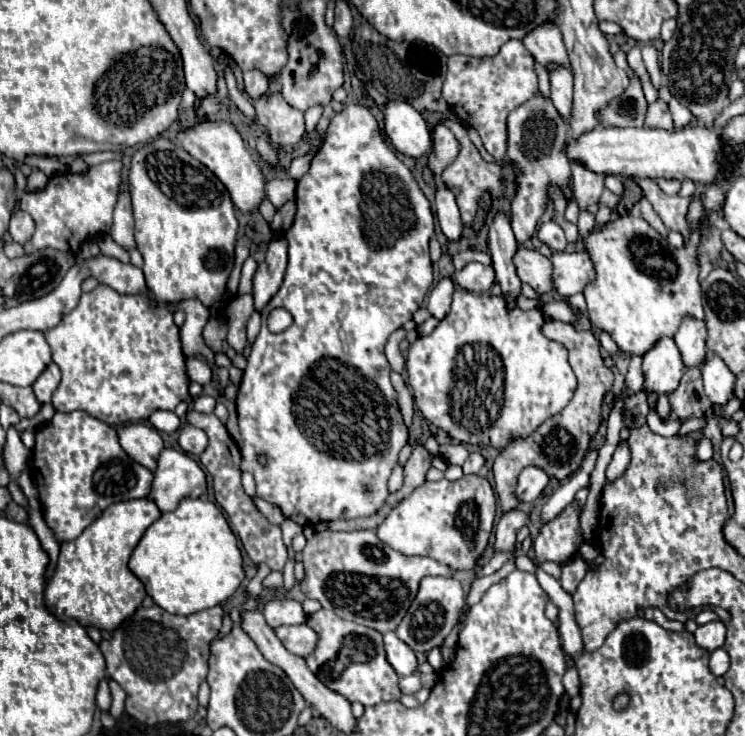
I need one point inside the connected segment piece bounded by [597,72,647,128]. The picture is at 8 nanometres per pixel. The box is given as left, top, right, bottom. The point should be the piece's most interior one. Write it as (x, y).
(628, 110)

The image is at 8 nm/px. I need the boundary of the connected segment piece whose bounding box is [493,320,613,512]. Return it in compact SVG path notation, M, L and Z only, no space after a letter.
M545 320L543 334L567 348L569 364L577 376L579 386L571 402L559 414L547 418L547 422L543 422L543 426L539 426L535 434L529 434L527 438L511 440L495 458L495 464L493 464L495 490L499 494L503 512L513 510L519 504L513 492L517 486L517 476L525 466L537 466L543 472L547 472L549 478L555 478L559 482L567 480L579 468L585 452L589 450L593 436L597 434L597 428L601 422L601 404L605 400L605 394L613 386L613 372L603 364L603 358L599 352L599 340L593 336L593 332L577 330L575 326L565 324L565 322Z

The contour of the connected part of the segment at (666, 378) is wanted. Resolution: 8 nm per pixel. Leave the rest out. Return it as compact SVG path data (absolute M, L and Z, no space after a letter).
M661 338L643 356L643 388L655 394L671 394L683 376L683 360L673 338Z

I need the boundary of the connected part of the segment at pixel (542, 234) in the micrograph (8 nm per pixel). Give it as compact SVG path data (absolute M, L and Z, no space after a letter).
M553 220L543 222L541 228L539 228L539 232L537 232L537 236L539 236L541 242L545 242L545 244L547 244L551 250L555 250L555 252L563 252L563 250L567 248L565 234L563 234L561 226L559 226L557 222L553 222Z

